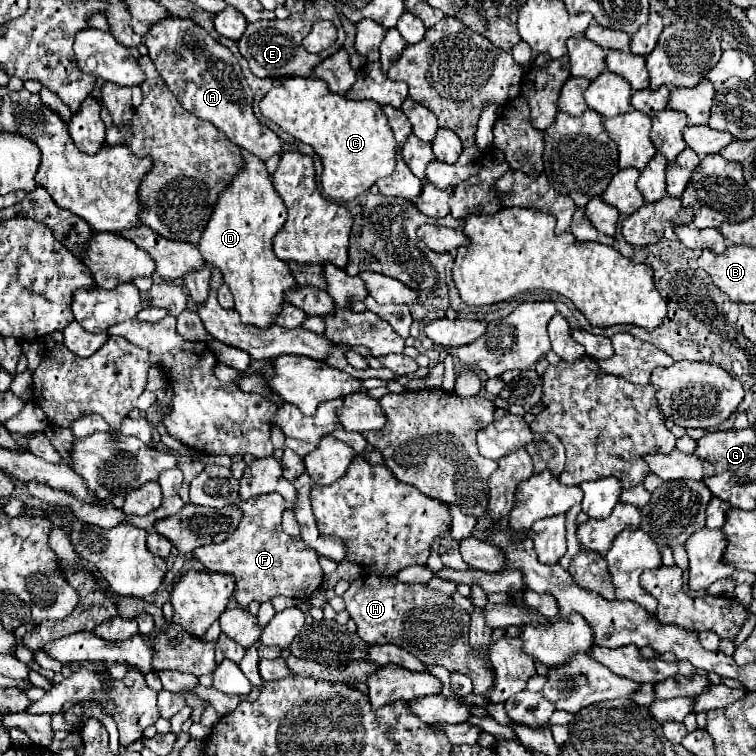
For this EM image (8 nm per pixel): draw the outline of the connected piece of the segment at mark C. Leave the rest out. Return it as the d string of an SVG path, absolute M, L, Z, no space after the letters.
M293 76L269 90L259 102L259 108L261 114L281 130L311 144L323 162L323 192L335 202L353 200L369 190L379 178L391 176L395 170L397 142L381 106L373 100L347 100L341 94L333 94L319 78Z

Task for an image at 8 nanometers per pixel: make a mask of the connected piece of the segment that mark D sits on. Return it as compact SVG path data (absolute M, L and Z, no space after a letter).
M241 150L241 156L245 158L245 168L233 178L229 188L221 192L199 240L199 252L207 264L221 270L225 284L235 296L235 310L241 320L257 328L269 328L283 308L285 292L297 288L287 262L281 262L273 254L273 238L283 228L287 210L271 184L265 162L249 156L245 150Z

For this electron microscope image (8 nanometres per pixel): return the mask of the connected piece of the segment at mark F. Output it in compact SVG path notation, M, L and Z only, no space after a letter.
M265 494L239 504L243 520L237 530L221 544L201 546L193 550L199 560L211 572L231 574L235 578L235 598L241 606L251 600L267 602L273 596L289 596L295 600L307 600L323 582L323 570L313 552L301 538L291 538L281 528L281 516L287 508L283 496Z

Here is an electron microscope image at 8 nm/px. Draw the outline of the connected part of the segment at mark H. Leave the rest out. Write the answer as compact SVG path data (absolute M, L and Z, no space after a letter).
M371 574L353 580L343 600L345 610L357 624L357 634L367 644L395 644L417 656L421 662L467 674L473 680L475 696L489 692L493 686L489 664L469 650L469 614L455 604L451 596L431 590L427 584L403 584L395 578Z

